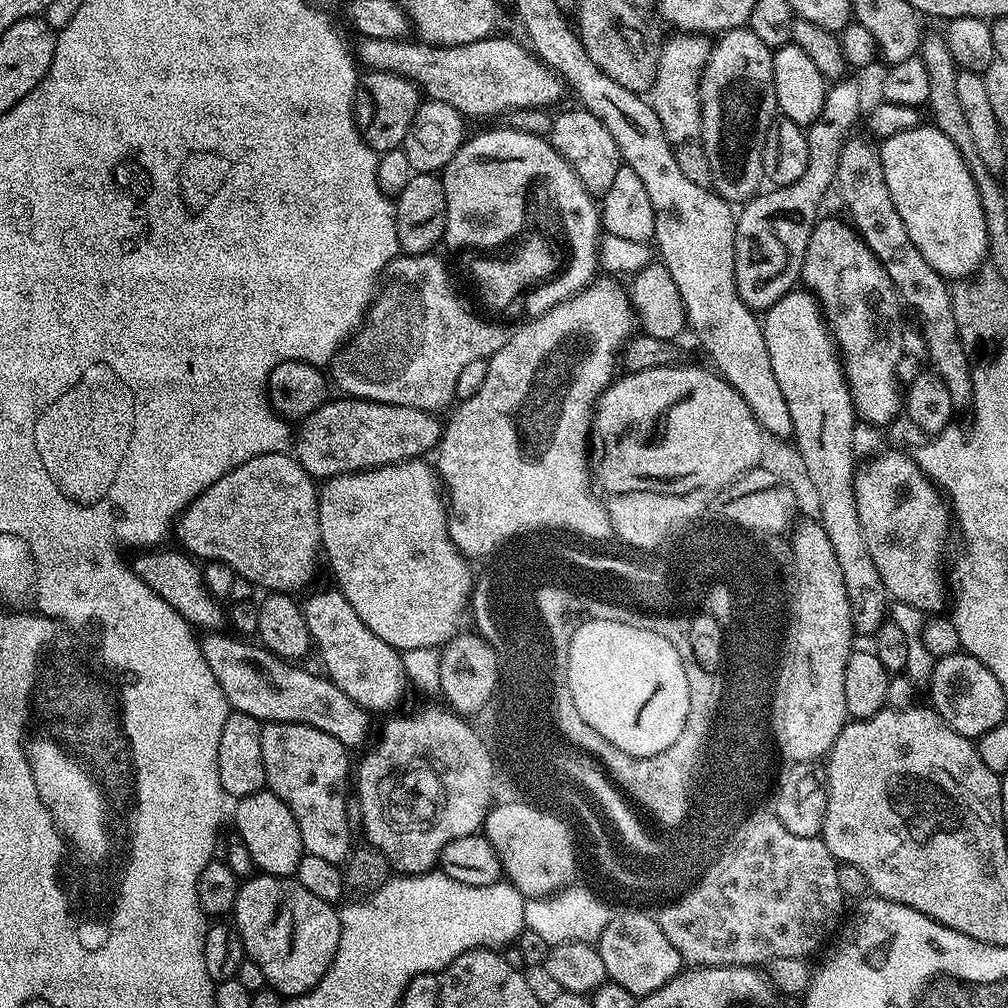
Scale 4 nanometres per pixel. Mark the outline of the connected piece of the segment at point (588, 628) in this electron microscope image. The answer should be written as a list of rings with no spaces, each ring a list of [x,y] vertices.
[[[585,619],[574,630],[569,644],[567,675],[574,706],[578,706],[578,714],[582,714],[587,724],[594,726],[594,730],[598,730],[606,742],[614,742],[614,746],[618,746],[618,750],[626,750],[626,754],[658,754],[675,742],[686,726],[692,691],[690,686],[686,686],[686,660],[680,657],[674,645],[672,640],[662,638],[651,630],[624,625],[622,622]]]

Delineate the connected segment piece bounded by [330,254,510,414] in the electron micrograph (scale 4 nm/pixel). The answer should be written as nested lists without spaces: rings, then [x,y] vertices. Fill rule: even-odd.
[[[401,254],[396,259],[391,260],[378,280],[378,291],[373,295],[367,311],[360,322],[359,328],[348,337],[346,343],[332,357],[330,361],[331,379],[341,388],[341,393],[347,394],[349,397],[360,397],[363,400],[376,400],[378,403],[397,404],[404,407],[416,407],[420,411],[431,414],[440,414],[440,411],[451,405],[456,400],[456,387],[458,386],[458,377],[462,375],[462,369],[469,362],[478,362],[479,360],[488,360],[498,350],[502,350],[502,346],[506,346],[509,329],[504,329],[500,324],[491,324],[488,320],[479,320],[466,305],[460,301],[460,296],[456,293],[456,288],[452,285],[452,280],[448,277],[448,268],[442,261],[436,257],[436,254],[427,254],[421,256],[412,256]]]

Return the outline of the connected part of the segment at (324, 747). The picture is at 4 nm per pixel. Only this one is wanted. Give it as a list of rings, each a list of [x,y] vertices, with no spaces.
[[[265,723],[262,734],[262,762],[267,791],[274,793],[294,814],[302,838],[302,846],[307,854],[315,854],[325,862],[343,865],[354,848],[354,837],[347,832],[346,808],[350,801],[350,768],[348,772],[349,749],[338,738],[330,738],[322,730],[309,724]]]

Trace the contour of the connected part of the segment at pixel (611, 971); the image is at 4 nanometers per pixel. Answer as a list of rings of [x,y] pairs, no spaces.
[[[621,914],[602,930],[598,941],[602,966],[606,966],[606,977],[611,983],[630,990],[637,998],[648,996],[666,982],[670,982],[682,971],[678,950],[662,934],[657,921],[646,918],[646,914]]]

